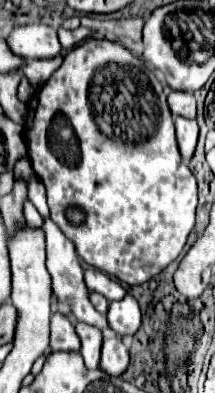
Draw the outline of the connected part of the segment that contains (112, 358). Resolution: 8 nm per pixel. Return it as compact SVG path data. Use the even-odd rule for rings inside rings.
M112 330L104 332L104 344L102 344L102 358L100 368L108 372L110 376L122 376L130 364L130 354L122 338L118 338Z

